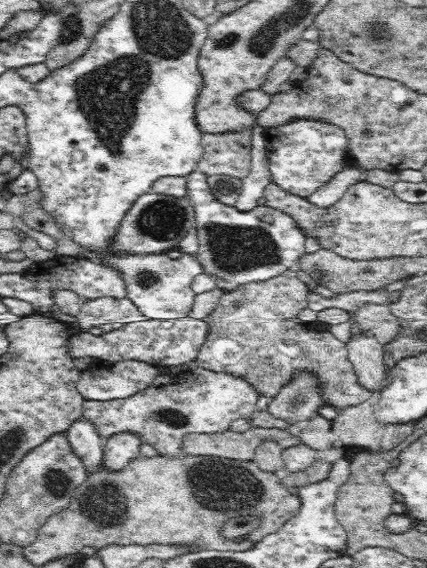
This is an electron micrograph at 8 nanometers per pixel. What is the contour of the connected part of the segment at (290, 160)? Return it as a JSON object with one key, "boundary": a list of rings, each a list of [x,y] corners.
{"boundary":[[[295,118],[278,126],[265,127],[264,136],[272,183],[294,196],[312,196],[341,170],[357,164],[350,155],[345,130],[331,122]]]}

